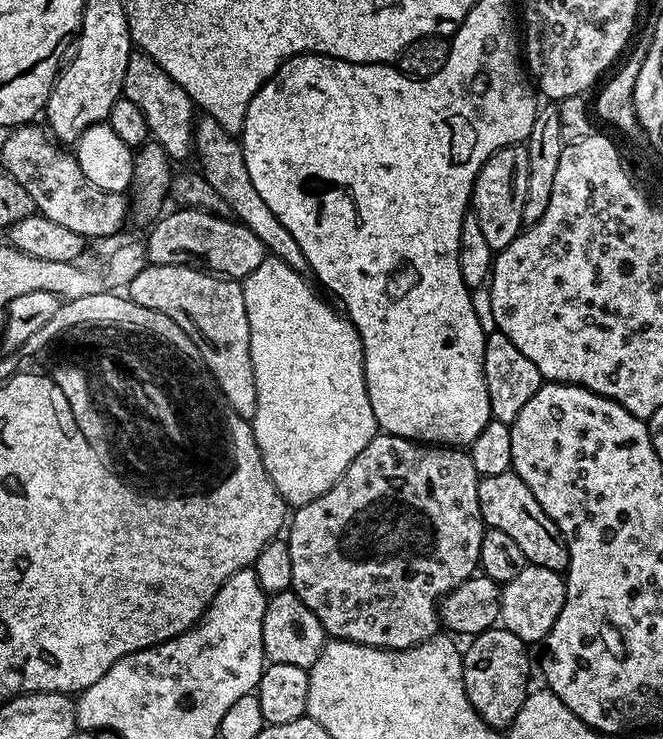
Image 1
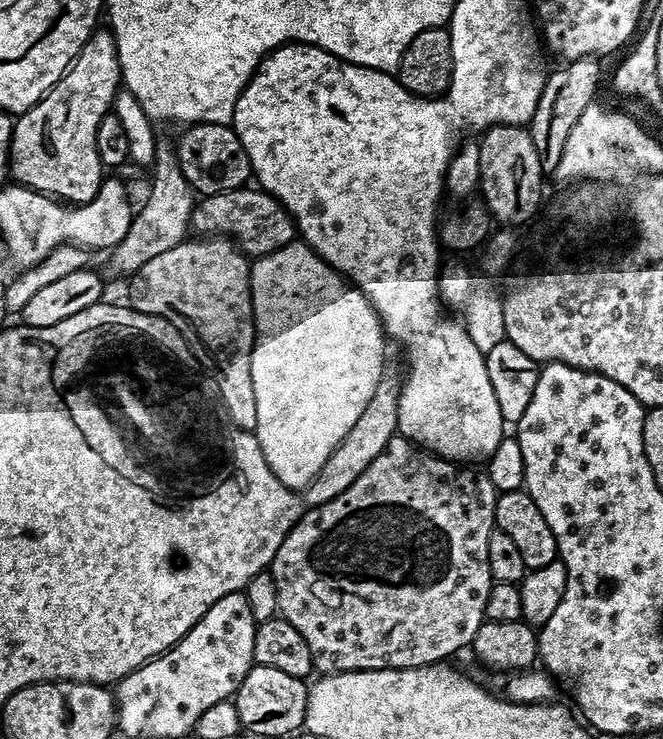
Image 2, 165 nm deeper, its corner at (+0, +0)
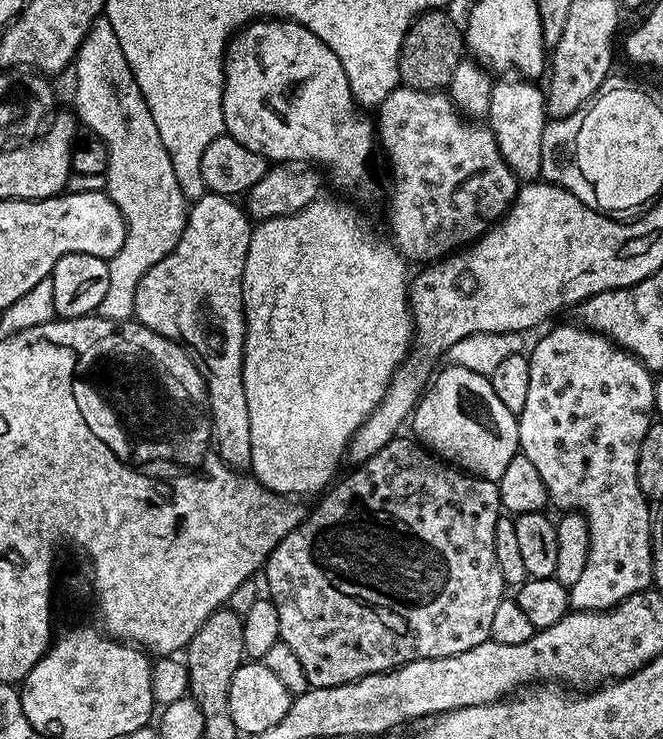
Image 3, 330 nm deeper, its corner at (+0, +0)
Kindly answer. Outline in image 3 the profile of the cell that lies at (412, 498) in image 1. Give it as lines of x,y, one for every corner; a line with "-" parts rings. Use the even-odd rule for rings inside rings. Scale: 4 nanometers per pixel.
393,438
386,446
382,446
382,450
378,450
378,454
374,454
374,458
353,467
353,472
344,481
341,479
333,483
323,493
324,501
313,512
311,509
303,522
290,534
286,534
282,542
278,542
262,569
262,576
268,579
267,599
278,610
280,639
286,642
286,646
290,646
290,650
294,650
298,662
302,662
302,670
306,670
306,678
311,687
333,688
361,680
370,674
389,672
392,668
409,664
411,660
462,654
462,650
470,650
470,646
478,646
491,637
494,610
506,596
502,570
498,570
498,558
494,558
494,526
502,514
497,481
473,476
441,460
415,439
404,439

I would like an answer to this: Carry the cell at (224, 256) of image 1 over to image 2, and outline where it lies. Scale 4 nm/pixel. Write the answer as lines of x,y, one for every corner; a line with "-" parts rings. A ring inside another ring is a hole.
259,186
235,188
212,196
201,195
192,205
190,228
200,238
231,240
249,258
270,254
293,243
298,236
291,214

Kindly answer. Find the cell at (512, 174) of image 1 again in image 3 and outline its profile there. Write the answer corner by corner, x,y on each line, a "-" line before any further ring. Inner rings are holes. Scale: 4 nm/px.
500,78
493,83
486,123
498,142
506,166
510,166
517,181
532,182
540,176
543,128
550,120
546,92
539,83
527,78
508,79
512,78

